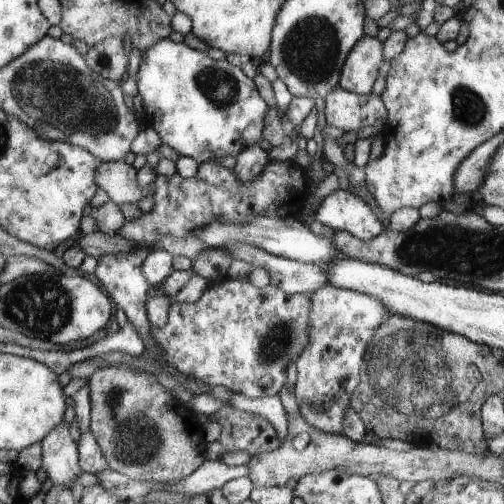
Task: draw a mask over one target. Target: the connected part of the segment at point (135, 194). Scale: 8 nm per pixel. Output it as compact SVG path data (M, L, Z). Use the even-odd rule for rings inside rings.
M123 161L101 162L97 168L96 180L102 190L117 205L135 204L146 197L147 191L137 181L137 170Z

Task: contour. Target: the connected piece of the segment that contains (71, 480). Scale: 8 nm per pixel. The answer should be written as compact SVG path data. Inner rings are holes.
M68 424L55 428L40 443L43 452L41 468L54 486L62 486L74 491L76 496L81 487L74 484L83 472L79 464L79 452L76 442L70 436Z

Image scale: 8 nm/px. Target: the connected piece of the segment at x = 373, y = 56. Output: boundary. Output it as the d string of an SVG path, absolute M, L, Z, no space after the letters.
M364 36L345 59L339 86L356 94L369 95L373 92L380 64L384 60L384 42L378 37Z

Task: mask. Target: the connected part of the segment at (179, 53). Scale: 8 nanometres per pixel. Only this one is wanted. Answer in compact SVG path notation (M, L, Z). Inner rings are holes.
M169 37L159 40L157 43L154 43L152 48L148 48L144 54L141 54L141 63L139 64L138 75L136 76L138 94L140 94L140 98L142 98L142 105L145 110L146 115L146 124L154 129L158 136L161 138L161 144L166 144L166 146L170 146L172 150L176 150L179 156L186 156L192 158L198 162L199 165L203 163L207 163L208 161L212 161L215 158L224 158L224 156L238 156L240 152L242 152L245 148L250 148L250 146L254 146L256 142L263 141L263 135L265 127L267 126L267 119L269 118L268 106L266 106L266 102L260 98L260 94L258 94L258 90L256 90L256 86L254 86L254 82L240 70L240 67L236 68L236 66L232 66L232 64L228 64L226 59L224 62L220 62L220 60L212 60L210 56L206 56L206 54L202 54L202 52L198 52L198 50L194 50L187 46L184 42L174 42Z

